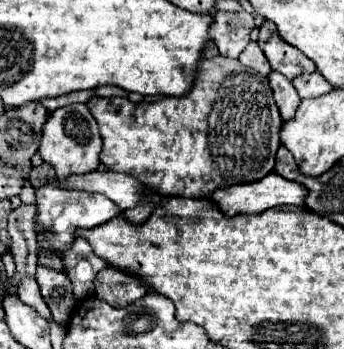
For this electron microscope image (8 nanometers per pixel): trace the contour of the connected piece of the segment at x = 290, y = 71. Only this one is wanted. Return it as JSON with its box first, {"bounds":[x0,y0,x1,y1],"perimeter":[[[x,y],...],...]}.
{"bounds":[259,20,317,80],"perimeter":[[[265,20],[259,30],[259,46],[265,52],[269,64],[273,70],[285,74],[289,80],[305,74],[305,72],[317,72],[315,62],[301,54],[295,46],[289,46],[287,42],[281,42],[281,36],[277,34],[277,28]]]}

